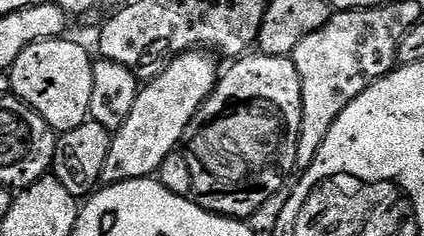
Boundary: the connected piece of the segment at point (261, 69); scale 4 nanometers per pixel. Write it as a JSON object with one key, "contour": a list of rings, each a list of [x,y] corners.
{"contour":[[[249,53],[238,58],[229,72],[222,74],[207,101],[187,125],[183,153],[191,169],[193,202],[203,209],[229,219],[248,220],[250,215],[285,186],[285,178],[294,174],[295,149],[301,128],[301,82],[292,58],[284,55]]]}

